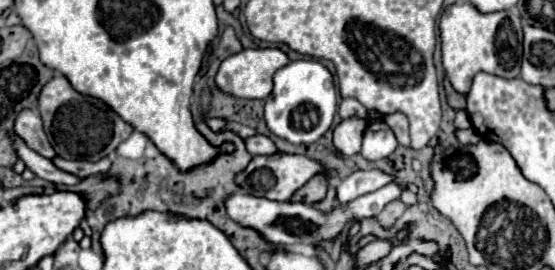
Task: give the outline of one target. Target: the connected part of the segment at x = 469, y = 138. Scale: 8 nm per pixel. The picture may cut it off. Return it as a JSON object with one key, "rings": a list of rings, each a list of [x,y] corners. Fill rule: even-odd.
{"rings":[[[466,129],[466,131],[456,131],[456,139],[462,145],[476,145],[480,141],[480,135],[476,133],[476,129]]]}

